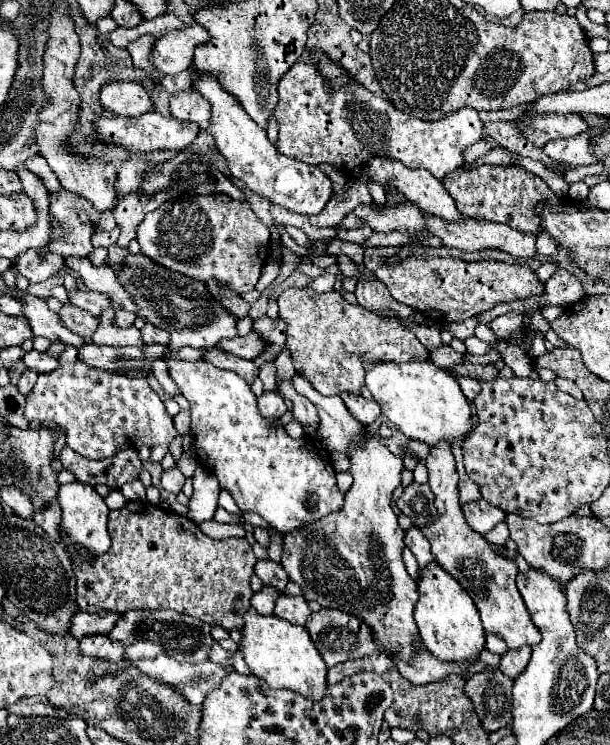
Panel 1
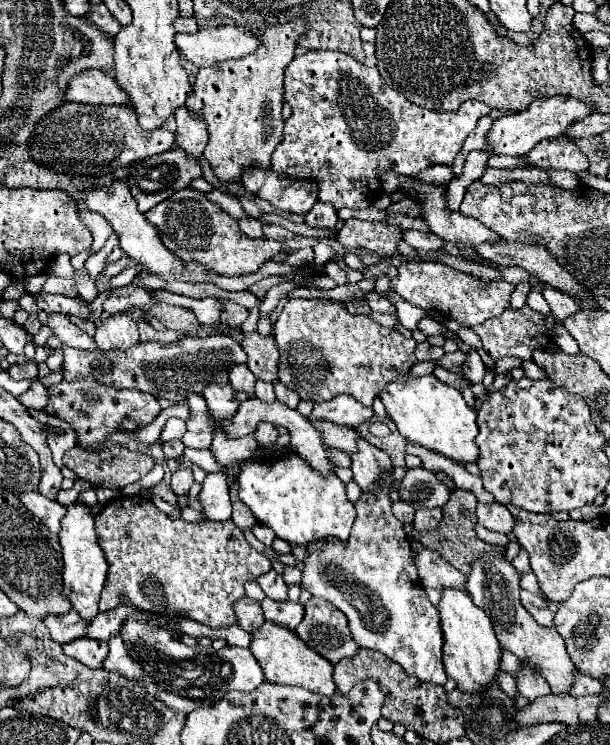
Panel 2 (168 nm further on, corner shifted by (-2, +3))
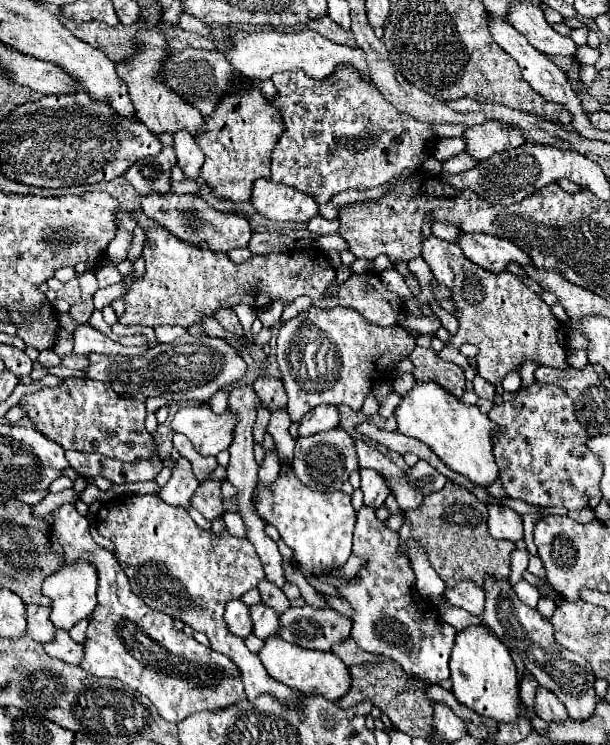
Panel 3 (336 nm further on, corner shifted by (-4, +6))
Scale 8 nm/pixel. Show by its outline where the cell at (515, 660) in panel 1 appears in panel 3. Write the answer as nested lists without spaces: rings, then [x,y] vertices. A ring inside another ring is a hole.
[[[538,687],[536,689],[536,695],[534,695],[534,709],[536,709],[536,715],[544,721],[554,721],[554,719],[566,719],[568,713],[562,705],[562,701],[548,689],[544,687]]]

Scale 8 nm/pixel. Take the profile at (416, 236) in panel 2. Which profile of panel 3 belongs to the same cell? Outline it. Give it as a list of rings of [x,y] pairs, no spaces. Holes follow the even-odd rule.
[[[422,237],[422,257],[430,265],[432,275],[438,283],[452,291],[452,303],[456,307],[456,319],[460,331],[452,337],[452,343],[474,343],[480,347],[478,355],[478,375],[500,385],[506,373],[522,365],[524,359],[534,359],[540,365],[550,365],[558,369],[568,369],[566,363],[566,327],[552,313],[550,307],[540,301],[540,297],[530,291],[512,273],[488,273],[476,263],[468,261],[456,243]]]

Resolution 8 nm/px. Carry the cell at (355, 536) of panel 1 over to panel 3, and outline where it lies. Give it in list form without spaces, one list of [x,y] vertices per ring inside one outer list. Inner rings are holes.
[[[368,505],[358,511],[356,519],[354,555],[364,559],[366,565],[362,565],[346,585],[338,587],[340,599],[352,607],[352,639],[364,651],[388,655],[400,663],[406,673],[428,683],[448,679],[448,659],[456,629],[444,623],[438,609],[418,593],[410,561],[398,549],[398,531],[388,529],[386,523],[376,517],[376,509],[368,509]]]

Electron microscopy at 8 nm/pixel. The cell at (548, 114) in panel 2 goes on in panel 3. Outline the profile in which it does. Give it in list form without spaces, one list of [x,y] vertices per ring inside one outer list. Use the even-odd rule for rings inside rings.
[[[488,121],[488,125],[476,125],[464,133],[464,139],[468,143],[468,155],[480,161],[492,157],[494,153],[506,153],[526,143],[520,129],[512,125],[506,127],[502,121]]]

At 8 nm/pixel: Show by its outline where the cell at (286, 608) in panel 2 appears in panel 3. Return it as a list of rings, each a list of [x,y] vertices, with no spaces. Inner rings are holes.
[[[258,603],[250,607],[250,615],[254,621],[254,635],[260,639],[268,639],[270,635],[276,635],[280,629],[280,613],[274,609],[268,609],[268,605]]]

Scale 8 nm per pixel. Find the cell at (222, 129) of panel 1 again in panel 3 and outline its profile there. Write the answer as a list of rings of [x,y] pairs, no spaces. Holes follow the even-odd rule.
[[[256,179],[252,205],[272,221],[310,221],[318,215],[318,203],[288,185],[276,185],[272,179]]]

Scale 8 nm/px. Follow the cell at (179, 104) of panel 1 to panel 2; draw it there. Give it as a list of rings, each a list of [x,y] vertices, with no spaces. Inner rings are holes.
[[[180,108],[176,114],[176,146],[182,148],[188,156],[192,158],[200,158],[204,152],[204,146],[208,142],[208,132],[206,132],[206,124],[202,124],[202,120],[198,120],[194,114],[190,114],[186,108]]]

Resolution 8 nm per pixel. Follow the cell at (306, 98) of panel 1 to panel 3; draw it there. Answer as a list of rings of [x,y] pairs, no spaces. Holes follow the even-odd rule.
[[[344,65],[344,69],[336,69],[336,73],[324,81],[316,81],[300,71],[276,73],[272,75],[272,81],[280,93],[272,99],[272,105],[280,109],[286,125],[272,151],[272,181],[314,195],[318,205],[330,203],[334,195],[348,189],[366,191],[384,185],[404,169],[420,169],[424,159],[434,153],[434,125],[400,113],[368,77],[360,77],[360,73],[356,73],[356,69],[348,69],[348,65]]]

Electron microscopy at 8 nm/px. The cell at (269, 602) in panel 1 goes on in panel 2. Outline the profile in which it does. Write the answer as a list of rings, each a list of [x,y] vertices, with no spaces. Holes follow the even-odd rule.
[[[240,598],[238,602],[234,602],[234,614],[236,614],[236,624],[248,634],[254,634],[264,622],[258,602],[252,602],[250,598]]]

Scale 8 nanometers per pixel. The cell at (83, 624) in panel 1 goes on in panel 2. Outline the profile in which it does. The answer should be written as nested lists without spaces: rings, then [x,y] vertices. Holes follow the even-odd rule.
[[[70,610],[64,616],[46,616],[42,620],[50,632],[50,638],[58,644],[66,644],[74,638],[82,638],[82,628],[86,628],[86,620],[78,616],[78,612]]]

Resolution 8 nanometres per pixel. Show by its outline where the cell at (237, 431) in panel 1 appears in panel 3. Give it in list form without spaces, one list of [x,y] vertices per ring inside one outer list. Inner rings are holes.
[[[292,469],[278,473],[270,485],[256,485],[252,503],[264,523],[278,529],[282,541],[294,549],[294,559],[310,573],[322,569],[342,567],[352,553],[352,533],[356,525],[356,511],[350,495],[344,491],[312,491],[294,477]]]

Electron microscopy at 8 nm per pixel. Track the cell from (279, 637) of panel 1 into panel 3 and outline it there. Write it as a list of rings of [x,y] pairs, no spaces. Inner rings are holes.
[[[272,635],[266,639],[266,643],[258,655],[260,655],[260,661],[266,667],[266,671],[276,681],[280,681],[292,689],[298,689],[302,693],[318,693],[328,701],[338,701],[350,689],[348,667],[340,661],[340,657],[336,657],[336,653],[300,649],[298,645],[292,645],[288,641],[282,641],[280,637]]]

